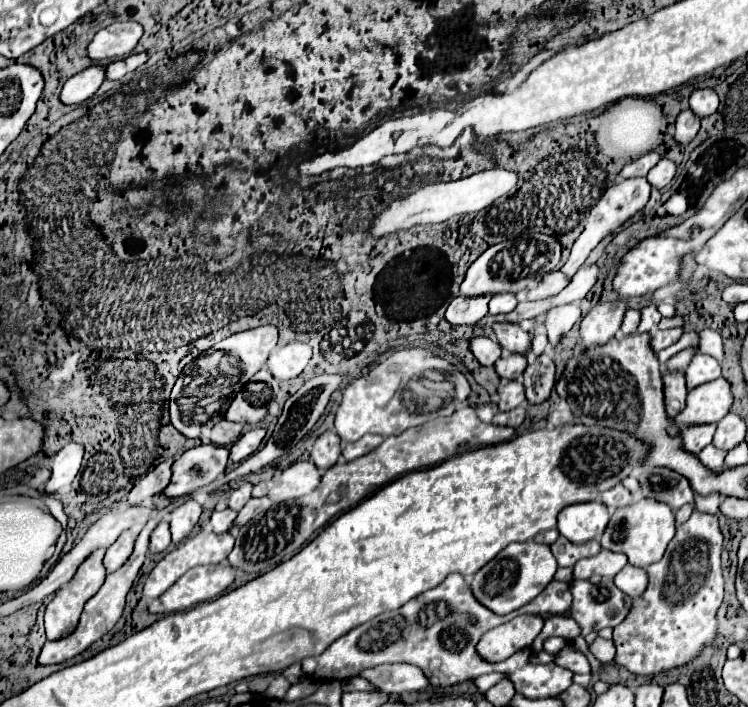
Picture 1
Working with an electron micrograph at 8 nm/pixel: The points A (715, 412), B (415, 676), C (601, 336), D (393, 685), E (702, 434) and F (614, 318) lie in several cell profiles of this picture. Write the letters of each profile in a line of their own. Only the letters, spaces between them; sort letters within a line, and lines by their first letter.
A
B D
C F
E

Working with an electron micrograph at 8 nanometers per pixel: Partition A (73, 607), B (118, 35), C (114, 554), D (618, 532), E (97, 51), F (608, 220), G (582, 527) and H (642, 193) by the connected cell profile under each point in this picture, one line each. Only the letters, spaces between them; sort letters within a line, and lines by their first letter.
A
B E
C
D
F H
G

